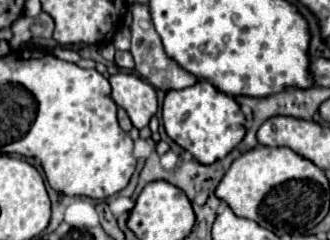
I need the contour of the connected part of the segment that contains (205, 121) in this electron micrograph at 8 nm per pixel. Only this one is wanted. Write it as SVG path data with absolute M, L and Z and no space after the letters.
M202 80L190 88L170 90L162 104L162 122L166 134L178 146L188 150L200 164L214 164L216 160L224 158L246 134L244 114L236 100L214 88L208 80Z

